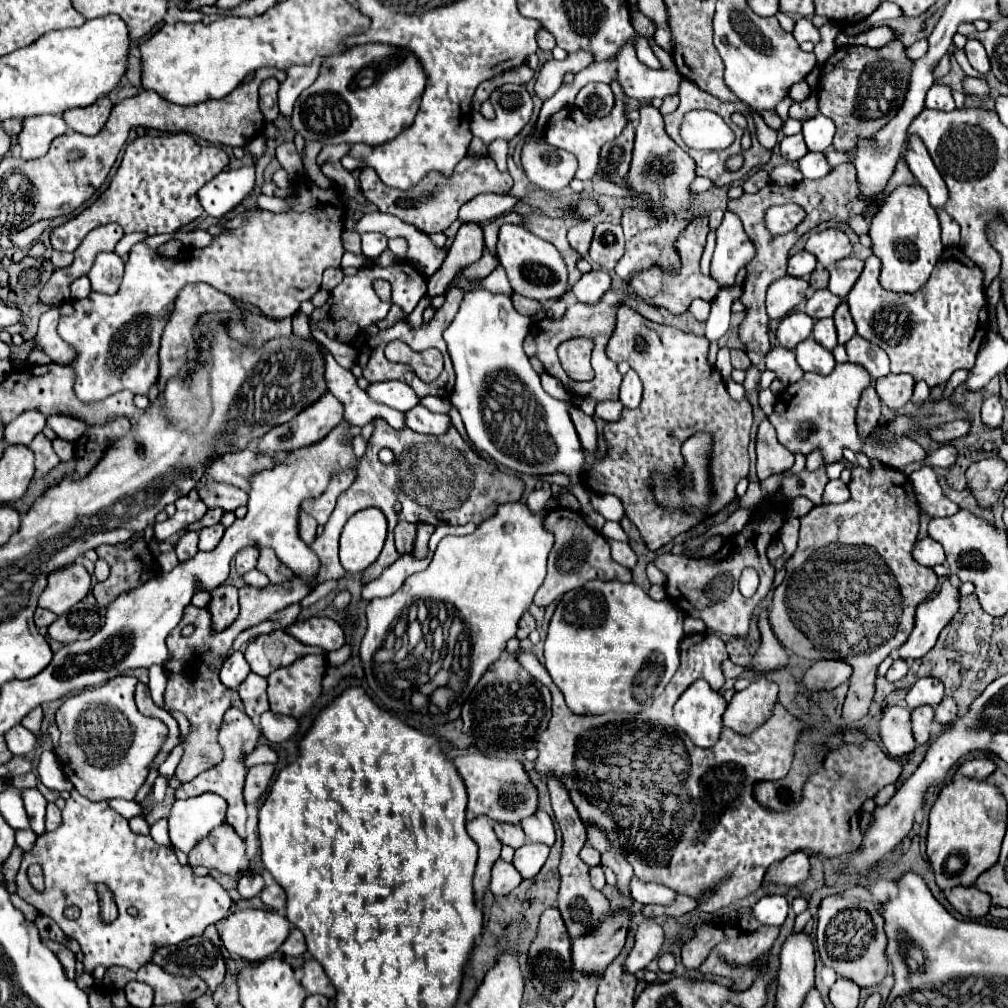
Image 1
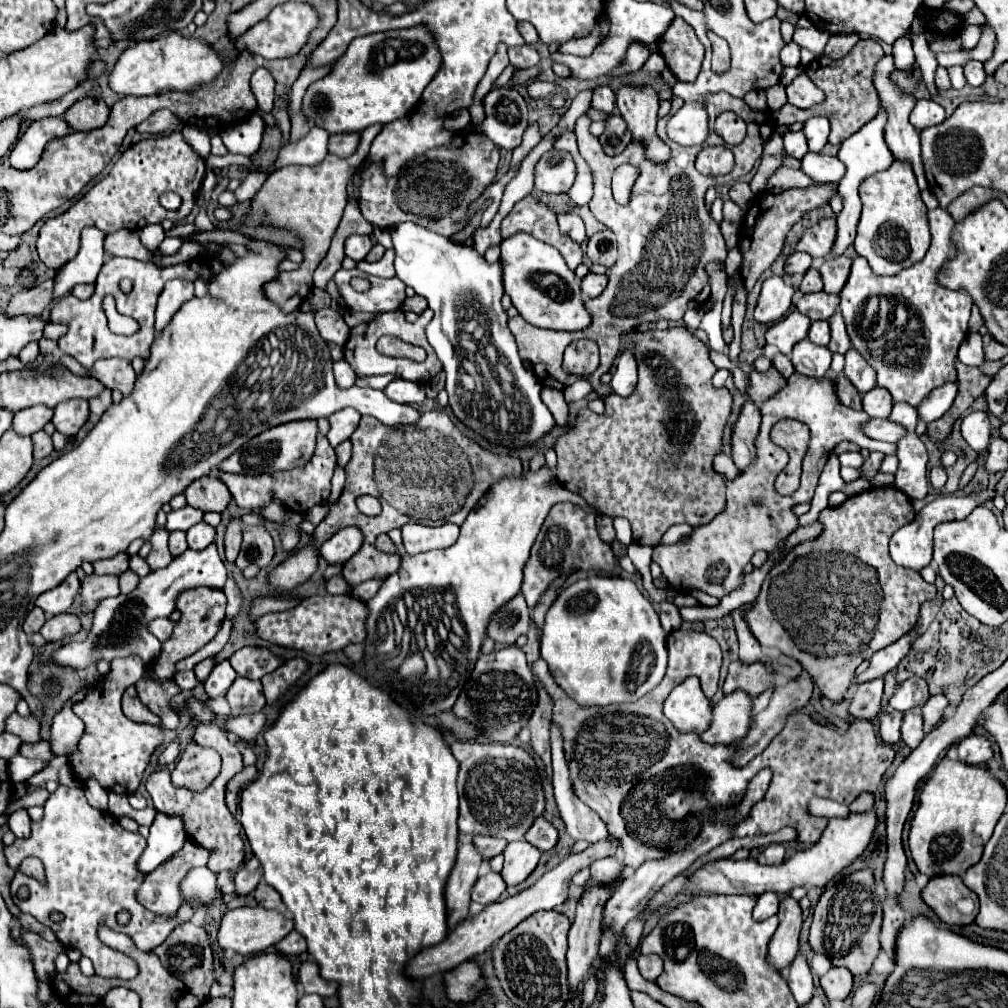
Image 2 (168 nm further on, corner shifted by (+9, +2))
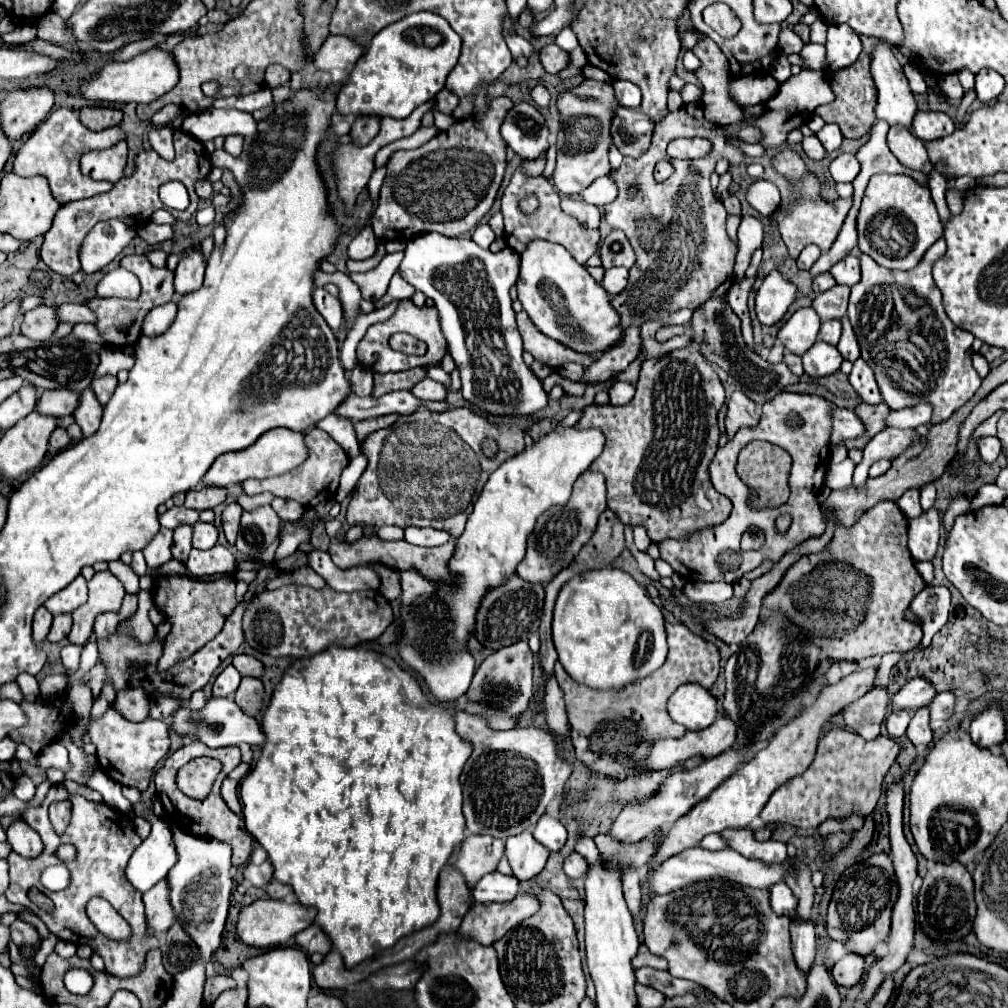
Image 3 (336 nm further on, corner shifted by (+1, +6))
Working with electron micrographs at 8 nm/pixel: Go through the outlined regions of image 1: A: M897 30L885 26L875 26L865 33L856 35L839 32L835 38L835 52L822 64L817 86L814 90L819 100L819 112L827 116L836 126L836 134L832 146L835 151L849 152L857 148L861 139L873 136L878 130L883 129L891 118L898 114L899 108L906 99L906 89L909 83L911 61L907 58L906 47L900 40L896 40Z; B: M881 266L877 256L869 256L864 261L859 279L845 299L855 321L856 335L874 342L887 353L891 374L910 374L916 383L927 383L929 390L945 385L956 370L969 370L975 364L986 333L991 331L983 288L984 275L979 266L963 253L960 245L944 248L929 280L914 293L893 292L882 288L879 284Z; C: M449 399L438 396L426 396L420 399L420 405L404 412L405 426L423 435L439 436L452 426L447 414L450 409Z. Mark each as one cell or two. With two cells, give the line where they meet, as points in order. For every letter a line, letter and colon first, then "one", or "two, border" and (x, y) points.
A: two, border (895, 40), (893, 39), (881, 47), (874, 48), (860, 44), (846, 44), (836, 47)
B: one
C: two, border (420, 405), (424, 405), (430, 411), (446, 413)

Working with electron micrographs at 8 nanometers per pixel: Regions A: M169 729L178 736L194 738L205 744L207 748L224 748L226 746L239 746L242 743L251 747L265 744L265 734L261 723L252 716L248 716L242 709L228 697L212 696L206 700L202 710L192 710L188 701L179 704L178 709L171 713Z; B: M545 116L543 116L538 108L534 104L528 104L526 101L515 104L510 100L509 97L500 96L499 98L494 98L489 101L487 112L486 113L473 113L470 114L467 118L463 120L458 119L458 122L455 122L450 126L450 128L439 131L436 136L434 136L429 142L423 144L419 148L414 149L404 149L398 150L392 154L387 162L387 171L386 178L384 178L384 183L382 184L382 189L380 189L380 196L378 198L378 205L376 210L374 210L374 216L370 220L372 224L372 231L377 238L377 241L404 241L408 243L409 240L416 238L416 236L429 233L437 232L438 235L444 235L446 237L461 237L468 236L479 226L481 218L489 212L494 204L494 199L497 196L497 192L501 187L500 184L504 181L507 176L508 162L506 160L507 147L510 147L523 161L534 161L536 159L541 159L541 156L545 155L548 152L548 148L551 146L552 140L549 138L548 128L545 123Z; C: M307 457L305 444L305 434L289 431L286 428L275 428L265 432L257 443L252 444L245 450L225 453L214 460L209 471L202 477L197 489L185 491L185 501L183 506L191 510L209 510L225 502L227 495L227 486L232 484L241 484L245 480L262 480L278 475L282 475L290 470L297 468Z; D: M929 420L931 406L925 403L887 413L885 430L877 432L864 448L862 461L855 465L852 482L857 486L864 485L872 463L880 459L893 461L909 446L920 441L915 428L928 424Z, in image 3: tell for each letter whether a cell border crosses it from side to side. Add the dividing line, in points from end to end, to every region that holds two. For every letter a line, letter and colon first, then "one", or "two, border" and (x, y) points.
A: one
B: two, border (515, 104), (505, 115), (500, 127), (501, 138), (507, 146)
C: two, border (198, 487), (217, 486), (225, 489)
D: two, border (885, 427), (900, 429), (914, 429)

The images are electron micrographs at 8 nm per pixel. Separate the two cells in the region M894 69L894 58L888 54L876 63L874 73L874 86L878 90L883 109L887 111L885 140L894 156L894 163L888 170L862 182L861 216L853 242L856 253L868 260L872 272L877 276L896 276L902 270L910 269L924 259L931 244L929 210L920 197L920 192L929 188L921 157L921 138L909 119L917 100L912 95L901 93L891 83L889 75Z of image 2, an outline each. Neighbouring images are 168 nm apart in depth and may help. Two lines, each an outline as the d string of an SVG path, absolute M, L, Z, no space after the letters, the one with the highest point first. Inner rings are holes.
M891 54L882 56L880 61L876 63L876 71L874 73L874 86L878 90L882 107L887 111L887 123L885 126L885 140L890 152L892 152L895 160L909 163L914 175L916 176L918 187L921 191L929 188L927 176L925 174L924 163L921 157L921 138L919 131L910 123L910 113L914 108L917 100L909 94L901 93L894 83L891 83L889 75L895 69L894 58Z
M895 160L888 170L862 182L860 221L853 248L868 260L874 275L896 276L924 259L931 244L927 207L920 197L916 176L909 163Z

